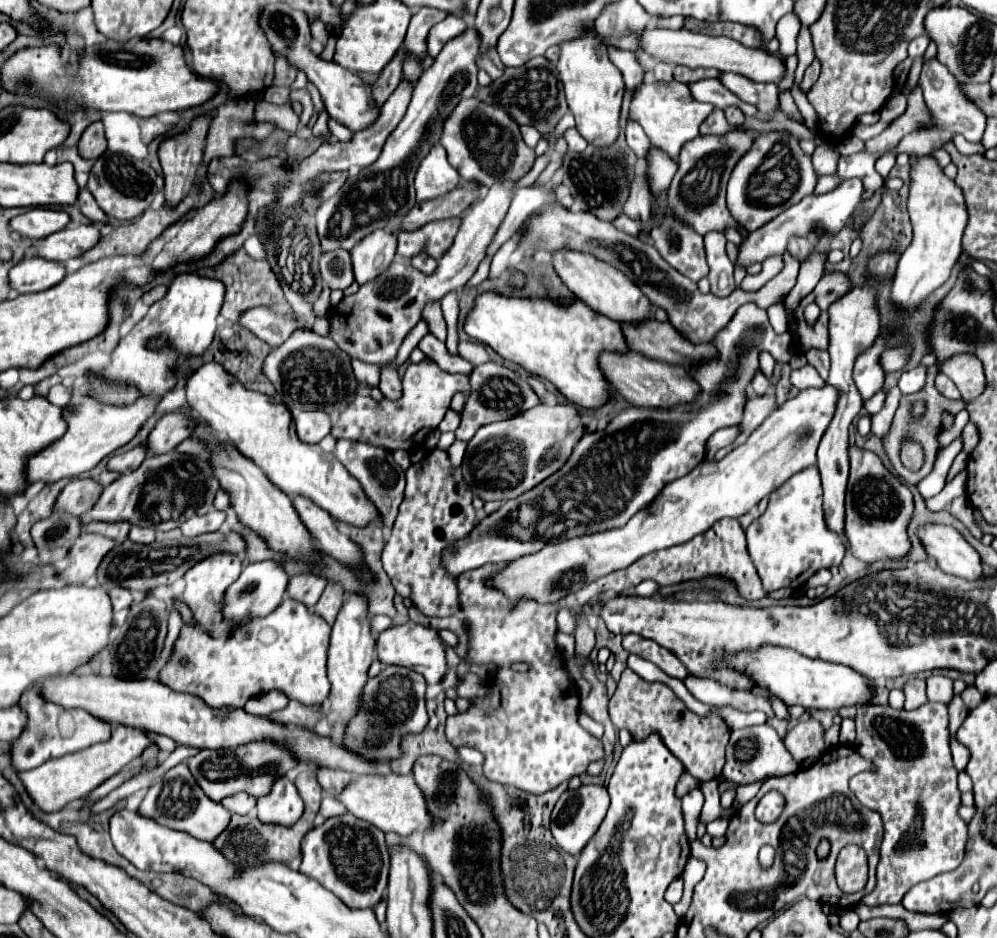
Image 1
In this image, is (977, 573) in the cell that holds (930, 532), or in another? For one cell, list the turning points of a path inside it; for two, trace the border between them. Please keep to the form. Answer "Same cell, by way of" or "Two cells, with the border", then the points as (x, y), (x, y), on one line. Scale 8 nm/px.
Same cell, by way of (964, 563)

